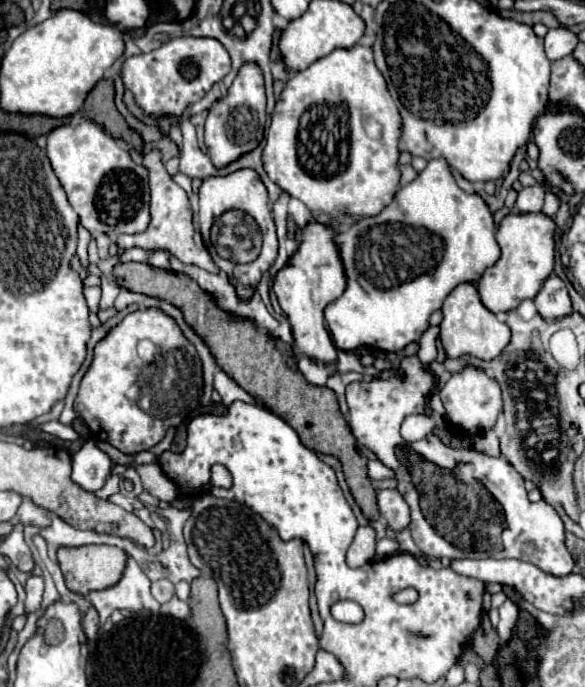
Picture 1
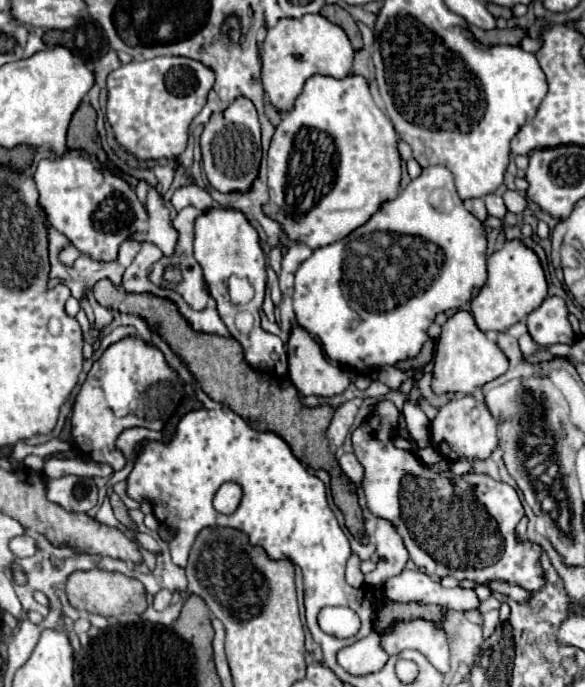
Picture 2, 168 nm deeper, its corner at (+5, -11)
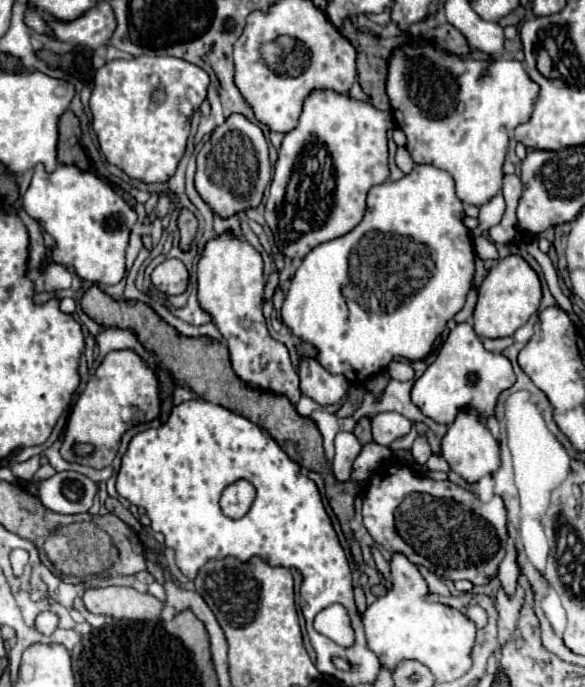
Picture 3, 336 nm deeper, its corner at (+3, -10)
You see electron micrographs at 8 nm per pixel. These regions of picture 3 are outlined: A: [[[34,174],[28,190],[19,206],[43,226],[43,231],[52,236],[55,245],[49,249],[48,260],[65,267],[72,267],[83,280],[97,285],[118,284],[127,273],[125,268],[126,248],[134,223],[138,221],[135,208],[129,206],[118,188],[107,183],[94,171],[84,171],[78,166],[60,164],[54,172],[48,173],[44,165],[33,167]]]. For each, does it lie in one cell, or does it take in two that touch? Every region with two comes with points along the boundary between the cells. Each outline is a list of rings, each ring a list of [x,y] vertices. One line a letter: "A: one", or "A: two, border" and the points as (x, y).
A: one

